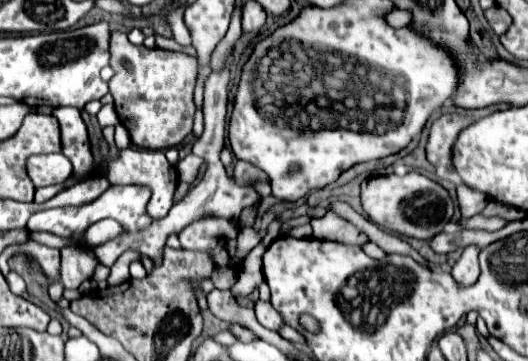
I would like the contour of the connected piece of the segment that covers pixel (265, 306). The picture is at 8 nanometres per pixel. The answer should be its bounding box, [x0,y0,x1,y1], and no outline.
[254,299,282,331]

